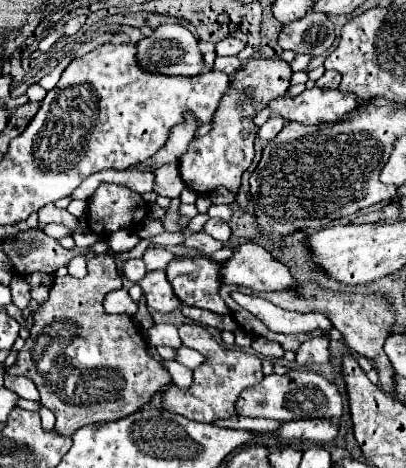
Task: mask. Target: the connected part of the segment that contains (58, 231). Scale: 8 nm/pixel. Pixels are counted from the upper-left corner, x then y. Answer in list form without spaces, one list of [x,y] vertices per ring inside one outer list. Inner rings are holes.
[[[47,224],[43,227],[44,232],[55,239],[60,239],[65,236],[72,236],[73,233],[62,224]]]

